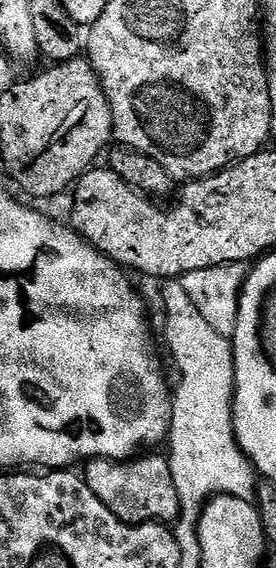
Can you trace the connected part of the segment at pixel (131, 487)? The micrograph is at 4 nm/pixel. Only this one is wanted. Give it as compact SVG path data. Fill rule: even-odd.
M153 451L127 461L108 461L98 457L86 464L83 476L87 487L115 519L128 525L172 526L181 516L179 491L175 491L175 479L171 479L168 456Z

